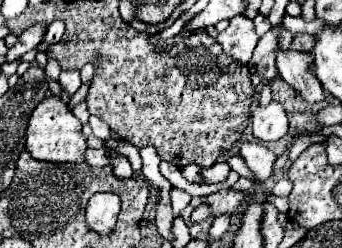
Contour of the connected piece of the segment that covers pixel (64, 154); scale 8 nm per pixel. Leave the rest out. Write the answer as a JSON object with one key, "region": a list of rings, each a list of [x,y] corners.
{"region":[[[48,96],[44,98],[36,110],[30,116],[30,124],[26,130],[26,150],[34,160],[42,162],[84,162],[84,152],[86,152],[86,136],[82,134],[82,124],[80,120],[70,112],[70,108],[60,100],[60,96]]]}

